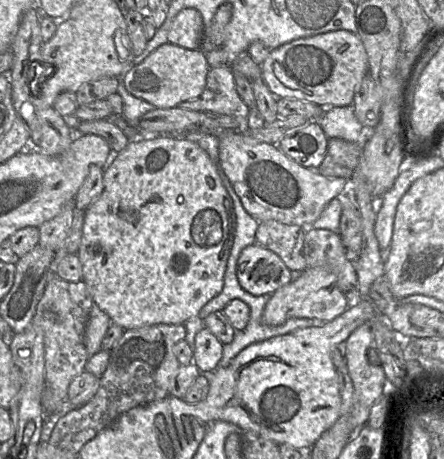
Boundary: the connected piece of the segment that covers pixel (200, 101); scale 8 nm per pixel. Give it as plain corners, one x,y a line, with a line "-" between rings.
228,65
210,68
203,93
194,100
180,103
177,108
233,116
241,127
248,128
249,107
238,94
233,71

